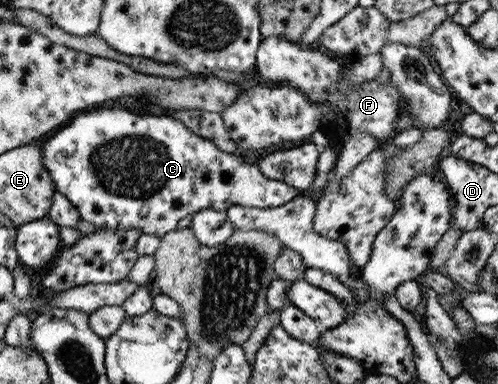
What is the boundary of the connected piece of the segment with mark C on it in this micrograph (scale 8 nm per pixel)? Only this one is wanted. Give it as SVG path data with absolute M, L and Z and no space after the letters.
M115 106L74 114L68 122L57 128L50 138L44 141L44 145L42 145L42 164L55 190L61 192L76 208L81 220L93 224L96 229L100 230L120 231L137 228L142 234L152 234L158 238L171 232L182 218L190 217L194 212L206 209L225 212L228 206L234 204L260 209L277 208L282 204L287 204L292 198L302 195L302 191L292 188L282 181L262 176L256 165L244 162L243 156L238 152L220 152L220 149L216 148L210 140L204 140L204 138L195 135L179 120L161 113L134 114L134 112L128 112L128 110L122 110L122 108L116 108Z

